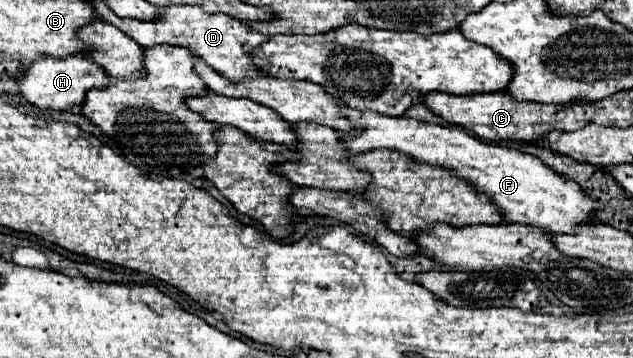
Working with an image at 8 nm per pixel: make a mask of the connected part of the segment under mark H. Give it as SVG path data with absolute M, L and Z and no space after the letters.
M82 54L68 56L68 58L38 56L32 60L30 66L24 66L24 70L16 76L20 94L30 104L34 104L38 108L50 108L50 110L68 110L72 106L80 106L90 88L108 86L108 82L110 80L108 80L106 72L92 60L84 58Z

